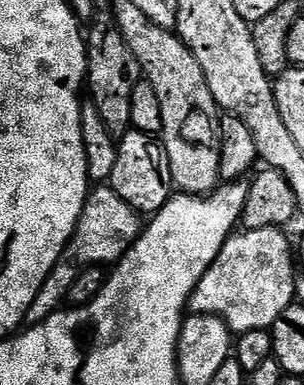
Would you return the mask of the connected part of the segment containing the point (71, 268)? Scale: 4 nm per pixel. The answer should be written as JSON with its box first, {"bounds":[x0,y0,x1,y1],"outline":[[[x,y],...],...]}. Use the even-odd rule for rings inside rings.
{"bounds":[25,186,144,326],"outline":[[[94,186],[86,193],[84,210],[80,210],[78,225],[74,231],[74,237],[70,240],[69,251],[74,252],[74,260],[63,258],[57,266],[48,274],[44,286],[40,286],[40,294],[32,302],[25,318],[27,325],[33,326],[44,322],[59,311],[67,303],[72,282],[76,282],[80,266],[113,266],[121,260],[122,255],[138,241],[142,235],[144,220],[135,212],[120,194],[116,194],[108,186]],[[63,303],[63,304],[62,304]]]}

